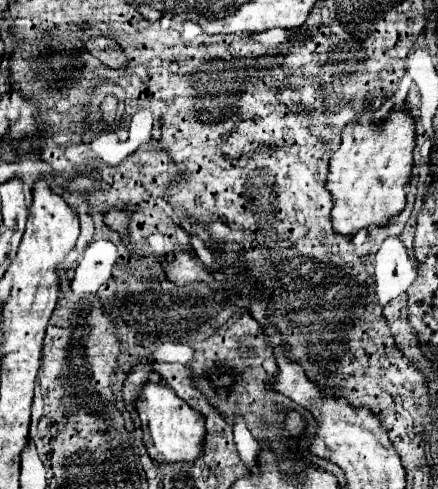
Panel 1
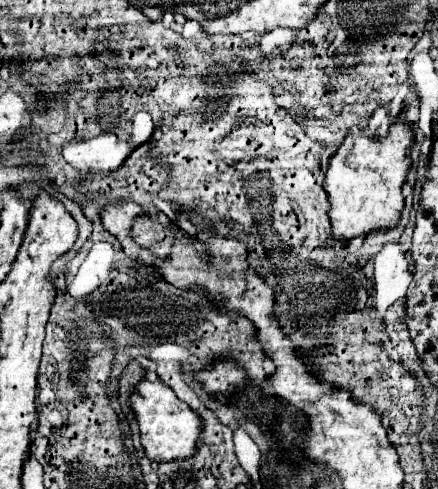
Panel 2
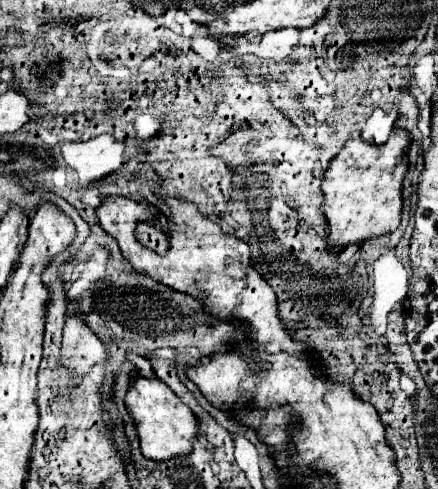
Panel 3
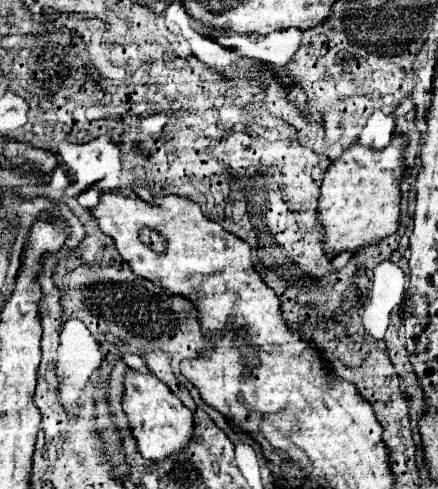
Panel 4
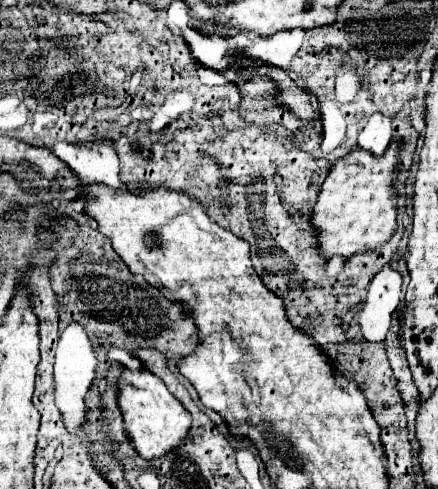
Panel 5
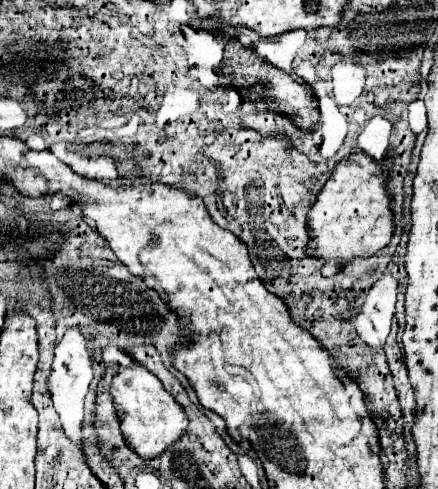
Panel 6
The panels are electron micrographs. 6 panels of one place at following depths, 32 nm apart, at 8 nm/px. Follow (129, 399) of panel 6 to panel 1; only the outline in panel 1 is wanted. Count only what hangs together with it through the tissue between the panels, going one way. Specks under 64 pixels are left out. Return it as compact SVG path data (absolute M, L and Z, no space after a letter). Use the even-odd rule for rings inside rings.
M144 382L140 394L134 400L134 408L140 416L142 424L142 442L148 450L148 456L156 462L192 462L200 456L202 438L204 438L204 418L200 412L190 408L184 400L180 400L170 386L162 386L156 382Z

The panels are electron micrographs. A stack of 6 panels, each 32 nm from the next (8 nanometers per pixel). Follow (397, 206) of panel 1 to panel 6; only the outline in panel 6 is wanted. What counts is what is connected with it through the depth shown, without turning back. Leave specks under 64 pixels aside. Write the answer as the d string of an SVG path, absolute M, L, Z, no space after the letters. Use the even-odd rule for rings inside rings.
M356 152L336 164L332 178L326 182L316 198L316 204L312 206L312 218L306 220L310 230L310 242L306 246L308 256L320 260L338 258L340 266L346 266L354 258L374 256L378 250L390 244L394 218L390 210L392 200L386 190L388 166L392 166L390 158L376 162L364 152Z

